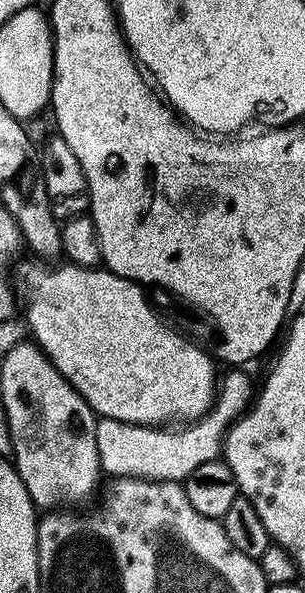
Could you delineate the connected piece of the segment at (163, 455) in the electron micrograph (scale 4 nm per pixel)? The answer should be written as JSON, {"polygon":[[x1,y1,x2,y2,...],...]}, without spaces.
{"polygon":[[233,368,229,375,220,379,217,387,217,392,213,400,213,406,207,411,201,418,198,418,196,422,192,424,182,425,180,428,158,428,155,426,136,426,130,422,120,422,119,420,111,420,110,418,101,418,97,424,97,431,95,432,95,444,99,448,99,460,101,461,102,471,106,475,113,478,145,478,148,482,180,482,184,483,185,479,191,476,191,472,195,472,195,468,199,468,199,464,207,464,208,462,218,461,219,455,223,450,223,443,225,441,225,433,233,425,234,421,241,417,242,413,249,409,254,397,255,397,255,382,252,382,247,375,244,374,244,369]]}

